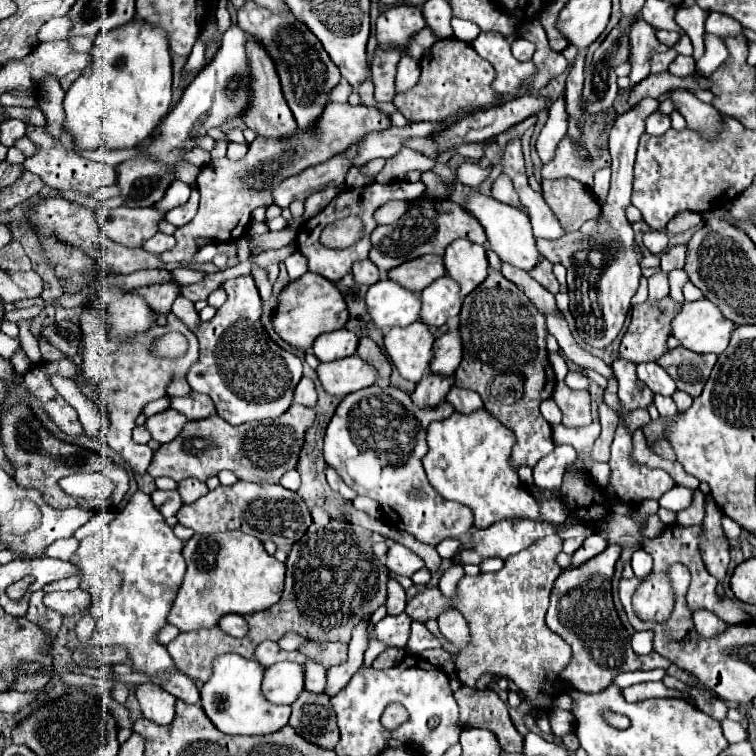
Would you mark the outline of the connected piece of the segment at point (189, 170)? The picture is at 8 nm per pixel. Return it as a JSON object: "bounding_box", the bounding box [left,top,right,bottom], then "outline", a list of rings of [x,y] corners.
{"bounding_box":[177,162,201,186],"outline":[[[187,162],[187,164],[183,164],[183,168],[179,168],[177,176],[179,176],[179,180],[183,180],[185,184],[195,186],[199,172],[201,172],[201,168],[197,168],[197,166],[193,166],[193,164],[189,164],[189,162]]]}

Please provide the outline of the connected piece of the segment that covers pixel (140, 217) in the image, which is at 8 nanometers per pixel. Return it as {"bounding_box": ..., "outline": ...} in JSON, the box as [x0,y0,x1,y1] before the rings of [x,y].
{"bounding_box":[99,208,165,248],"outline":[[[115,208],[99,214],[101,232],[127,248],[139,248],[145,240],[159,232],[159,224],[165,220],[165,212],[157,208]]]}

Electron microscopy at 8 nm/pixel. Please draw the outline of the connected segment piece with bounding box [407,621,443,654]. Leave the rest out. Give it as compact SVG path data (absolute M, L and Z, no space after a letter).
M413 621L411 624L411 632L409 642L407 642L407 648L411 652L423 652L427 648L441 648L441 640L429 632L422 622Z

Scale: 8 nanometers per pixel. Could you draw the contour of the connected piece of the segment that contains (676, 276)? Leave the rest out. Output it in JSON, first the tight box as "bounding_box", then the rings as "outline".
{"bounding_box":[669,270,687,304],"outline":[[[671,270],[671,272],[669,272],[671,298],[673,298],[675,302],[679,302],[679,304],[683,304],[683,302],[685,302],[683,294],[681,294],[681,288],[683,288],[683,284],[685,284],[685,282],[687,282],[687,274],[685,274],[683,270]]]}

